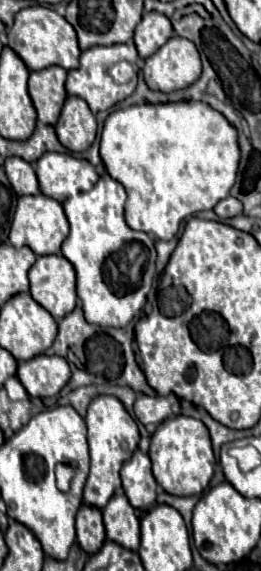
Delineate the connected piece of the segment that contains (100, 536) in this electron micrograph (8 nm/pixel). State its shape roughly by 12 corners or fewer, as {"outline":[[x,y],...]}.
{"outline":[[80,507],[76,515],[78,545],[96,553],[106,531],[100,509]]}

